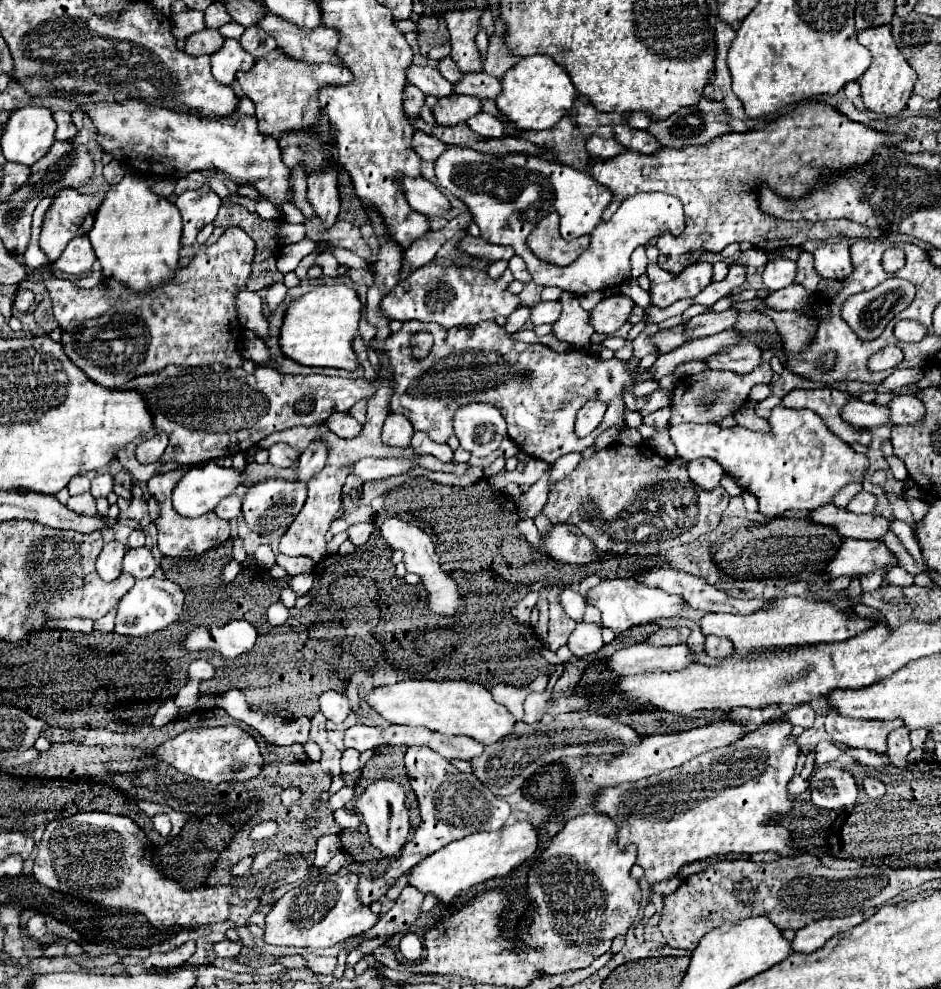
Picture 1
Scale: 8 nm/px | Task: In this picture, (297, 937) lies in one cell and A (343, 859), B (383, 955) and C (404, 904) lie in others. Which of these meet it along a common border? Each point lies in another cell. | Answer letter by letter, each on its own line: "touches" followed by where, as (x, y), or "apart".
A: touches (328, 873)
B: apart
C: touches (372, 927)

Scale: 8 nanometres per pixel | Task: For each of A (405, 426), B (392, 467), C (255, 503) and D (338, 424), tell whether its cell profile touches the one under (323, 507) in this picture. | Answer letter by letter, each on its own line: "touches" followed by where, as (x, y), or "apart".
A: touches (386, 442)
B: touches (382, 457)
C: touches (294, 519)
D: touches (342, 437)

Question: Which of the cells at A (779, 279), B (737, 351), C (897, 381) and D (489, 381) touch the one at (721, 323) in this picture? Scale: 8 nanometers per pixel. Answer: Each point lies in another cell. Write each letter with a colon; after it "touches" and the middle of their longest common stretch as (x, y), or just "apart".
A: apart
B: apart
C: apart
D: touches (710, 335)

